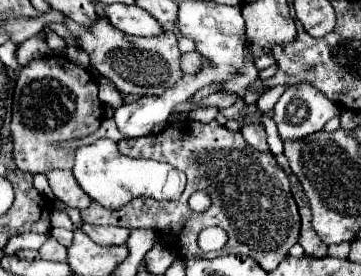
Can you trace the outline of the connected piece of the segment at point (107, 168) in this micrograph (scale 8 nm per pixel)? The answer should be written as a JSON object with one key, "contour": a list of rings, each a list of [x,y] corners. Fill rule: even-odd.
{"contour":[[[107,137],[97,139],[95,143],[79,147],[75,151],[73,175],[81,185],[81,189],[107,209],[119,209],[121,205],[129,203],[133,197],[139,197],[139,195],[151,197],[153,193],[155,193],[155,199],[173,201],[173,199],[179,199],[185,189],[185,175],[179,169],[169,167],[167,163],[129,159],[119,153],[117,141]]]}

